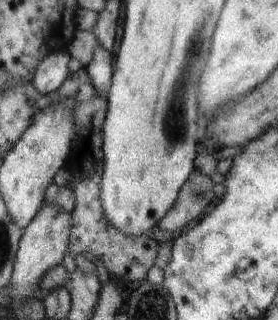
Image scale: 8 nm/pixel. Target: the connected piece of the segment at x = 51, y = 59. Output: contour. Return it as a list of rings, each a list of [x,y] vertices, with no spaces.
[[[54,51],[48,54],[35,68],[31,83],[42,94],[57,93],[70,75],[67,64],[70,54],[67,51]]]

